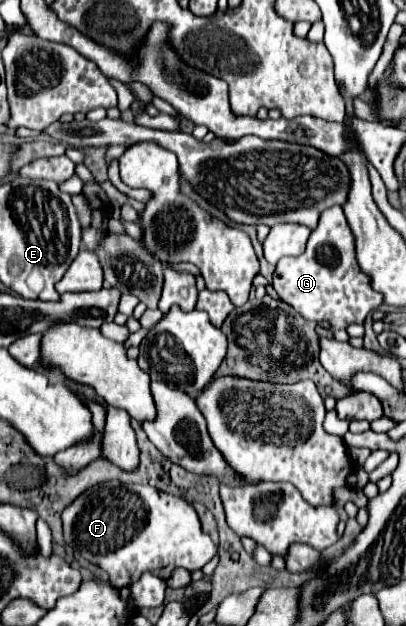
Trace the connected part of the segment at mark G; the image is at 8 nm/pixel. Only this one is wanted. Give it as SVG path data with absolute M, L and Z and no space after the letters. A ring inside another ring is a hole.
M340 205L322 211L316 229L308 239L306 251L298 257L284 257L274 271L272 287L282 301L294 307L304 319L328 319L332 329L346 329L352 323L362 323L368 313L378 309L384 299L372 289L370 277L358 267L354 251L354 233Z

